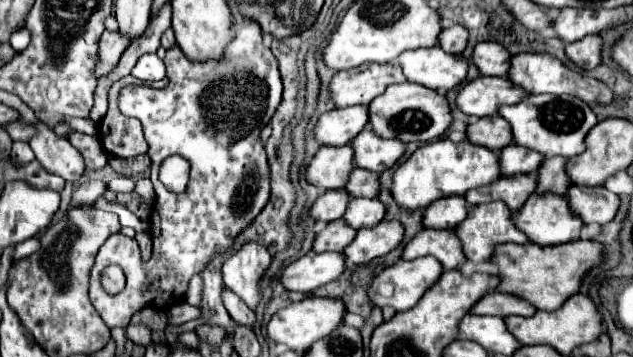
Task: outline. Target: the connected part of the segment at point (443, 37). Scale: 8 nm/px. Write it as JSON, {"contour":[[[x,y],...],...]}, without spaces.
{"contour":[[[454,25],[454,27],[450,27],[450,29],[444,29],[442,33],[440,33],[440,47],[444,49],[444,51],[448,51],[448,53],[462,53],[464,49],[466,49],[466,45],[468,45],[468,37],[470,37],[470,33],[468,33],[468,29],[466,27],[462,27],[462,25]]]}

